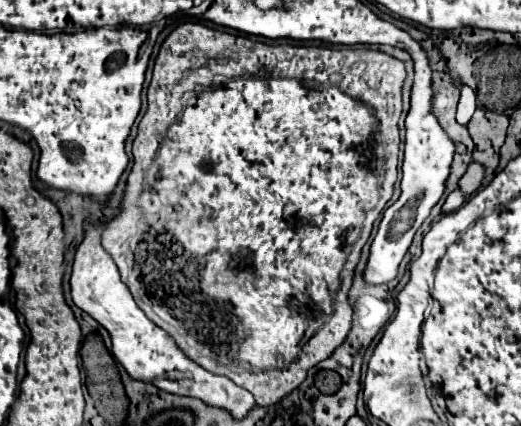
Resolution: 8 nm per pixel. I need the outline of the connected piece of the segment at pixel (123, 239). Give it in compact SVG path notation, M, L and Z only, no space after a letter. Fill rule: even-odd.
M197 22L179 24L165 38L165 42L161 44L161 50L159 50L159 56L157 56L155 68L153 68L153 80L149 84L147 112L145 112L145 116L139 124L137 138L133 140L135 164L133 164L133 170L131 170L129 180L127 180L127 190L125 190L125 198L123 198L123 212L117 218L109 220L107 228L102 231L102 245L112 257L119 270L122 282L129 286L135 300L155 308L153 312L159 318L163 318L165 322L169 322L177 332L185 332L189 346L197 348L199 354L211 356L211 358L205 358L205 356L192 356L190 353L189 357L195 360L197 364L205 366L207 370L211 370L215 374L225 374L233 382L237 382L239 386L247 388L255 396L257 404L261 404L261 406L275 404L283 396L287 396L291 390L295 390L305 380L307 370L313 368L317 362L325 360L327 356L331 356L331 352L345 340L345 336L351 328L353 310L347 302L347 292L351 288L353 270L359 262L359 254L361 254L363 244L370 237L374 222L385 209L387 200L392 197L398 175L398 120L401 116L401 82L403 82L401 76L405 78L403 62L385 54L385 52L379 52L379 50L369 50L369 48L355 48L353 50L353 48L347 46L338 48L333 46L305 46L305 48L301 48L301 46L291 46L291 44L265 44L261 40L255 40L255 38L247 36L247 34L221 32L221 30L215 30L215 28L197 24ZM297 80L301 80L301 82L303 80L313 80L313 82L327 84L327 86L309 84L309 82L301 84ZM197 84L205 84L205 86L197 94L195 102L187 104L185 110L183 110L183 102L181 102L183 94L193 90ZM149 166L151 166L151 170L147 170L147 186L143 190L145 168L149 168ZM227 366L233 368L233 370L263 370L263 372L233 372Z

